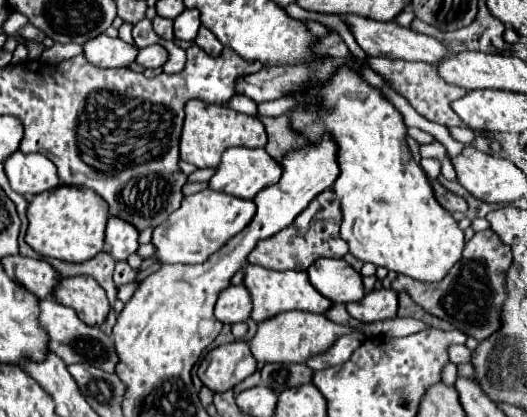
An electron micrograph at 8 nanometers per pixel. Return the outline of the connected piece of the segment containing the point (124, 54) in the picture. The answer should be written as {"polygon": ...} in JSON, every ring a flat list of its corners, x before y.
{"polygon":[[98,35,84,45,84,55,96,67,128,67,138,57,138,47,122,41]]}

